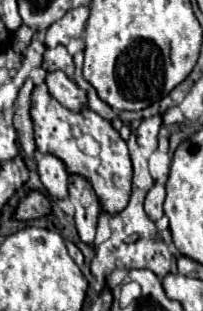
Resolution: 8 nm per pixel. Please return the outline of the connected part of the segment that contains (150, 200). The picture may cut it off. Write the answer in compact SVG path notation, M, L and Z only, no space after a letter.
M154 183L154 187L148 191L146 201L144 201L144 209L146 209L146 213L148 213L148 217L150 217L152 221L158 221L158 219L164 215L164 211L162 211L164 197L166 197L164 185Z

